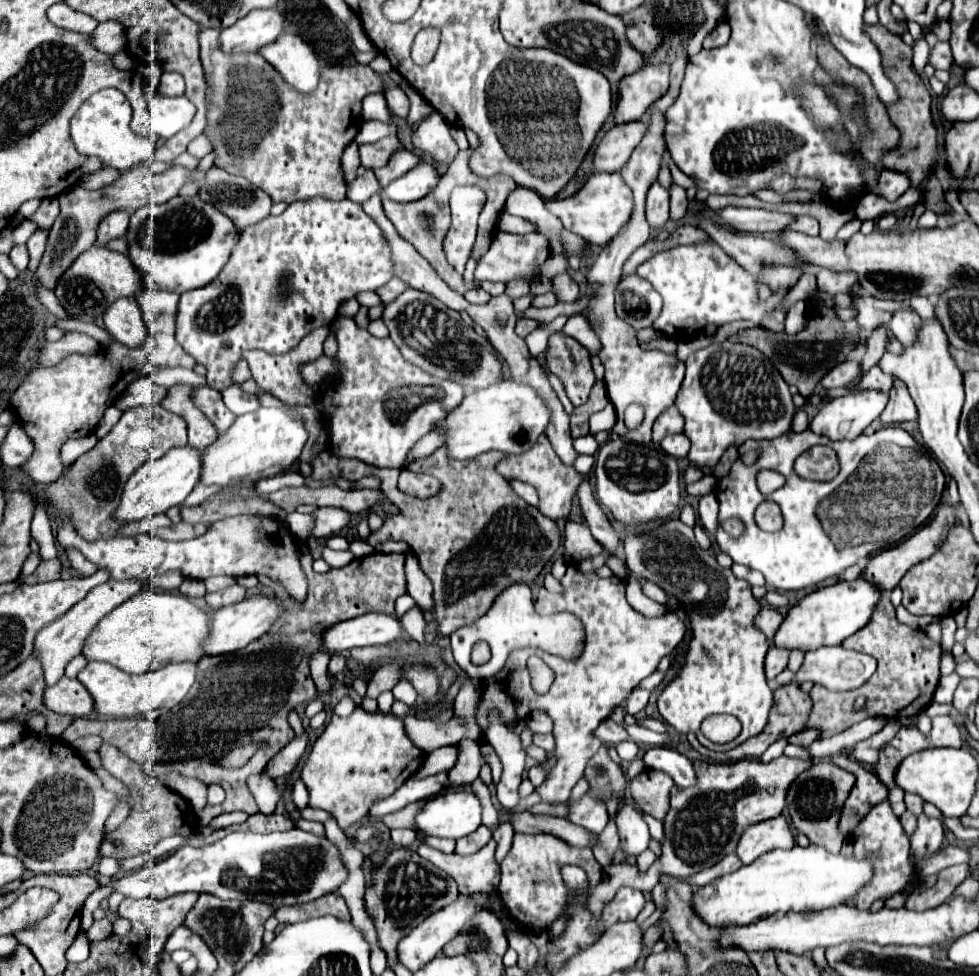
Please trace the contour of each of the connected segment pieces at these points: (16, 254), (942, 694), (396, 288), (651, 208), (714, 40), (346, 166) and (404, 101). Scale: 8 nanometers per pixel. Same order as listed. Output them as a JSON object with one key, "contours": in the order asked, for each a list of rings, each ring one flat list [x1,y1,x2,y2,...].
{"contours":[[[16,246,12,252,10,252,10,260,14,266,28,266,28,250,26,246]],[[957,674,950,675,950,679,941,679,936,688,933,700,938,703,951,703,953,701,954,691,960,681,957,681]],[[392,278,392,280,386,282,384,286,380,286,380,290,376,290,376,294,380,296,380,300,382,300,384,304,388,304,388,302,392,302,392,298,400,296,406,288,408,288,408,284,400,282,400,278]],[[656,182,656,186,652,186,652,190,648,192,648,200,646,200,646,220,654,230,666,226,668,222,668,200,670,200,668,190,664,190]],[[718,22,716,28,704,38,704,48,716,48,716,46,724,46,730,38,730,26,728,22]],[[352,142,348,144,348,148,342,154,342,172,344,172,344,180,352,182,356,178,356,168,360,166,360,158,358,158,358,144]],[[390,86,386,90,386,100,388,100,388,110,394,116,400,116,400,118,406,118,408,116,410,102,408,102,408,96,404,94,404,90,400,86]]]}

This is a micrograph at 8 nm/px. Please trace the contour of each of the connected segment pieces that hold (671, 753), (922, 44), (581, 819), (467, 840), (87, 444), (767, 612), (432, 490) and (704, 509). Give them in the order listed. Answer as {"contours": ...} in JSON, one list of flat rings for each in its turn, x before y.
{"contours":[[[666,746,648,748,644,752,642,760,644,760,646,768,666,772,680,788,688,788,688,786,692,786,692,782,696,782,696,772,694,772,692,762,672,748,666,748]],[[932,29,923,30,923,38,915,41,912,50,913,50,913,64,918,74,921,76,923,73,923,68,928,64,930,48,928,43,925,40,925,36,930,33]],[[584,796,582,800,570,800,568,820,576,822,578,826,584,826,592,833,600,833,608,822,606,804,588,796]],[[482,824,476,832,464,836,464,838,458,838,458,840,456,840,456,850,454,850,454,852,460,854,460,856,474,854,474,852,478,852,490,838,492,838,492,830,486,828,486,826]],[[90,434,90,436,84,436,84,438,76,438,76,440,68,440,62,446,62,462,64,462,64,466,70,466,76,458,80,458,88,450,92,450,96,446,96,442,98,442,96,434]],[[762,606,762,610,756,616,756,626,768,636,768,640,772,640,772,634,778,630,780,622,782,622,782,614,768,606]],[[402,470,398,478,398,490,404,490,406,494,416,498,428,498,440,490,440,482,428,474]],[[706,494,700,498,700,504,698,504,698,514,700,514,700,522,702,526,714,534,716,528,718,528,718,500,714,494]]]}

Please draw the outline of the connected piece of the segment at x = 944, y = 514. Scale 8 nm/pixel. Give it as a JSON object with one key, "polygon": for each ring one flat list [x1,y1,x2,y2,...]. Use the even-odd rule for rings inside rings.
{"polygon":[[940,504,940,506,936,508,936,514,932,516,932,520,930,520,924,528,920,528,914,536,910,536,908,540,904,540,904,542,900,542,900,544,888,548,888,550,882,550,880,554,872,556,872,558,868,560,864,572,862,572,862,580,874,584,880,592,892,590,894,586,898,586,900,578,910,570,910,566,914,566,916,562,922,562,924,558,932,556,932,552,934,552,936,548,940,548,940,542,944,542,948,530,950,530,954,524,956,524,956,510,954,510,952,506,948,506,948,504]]}

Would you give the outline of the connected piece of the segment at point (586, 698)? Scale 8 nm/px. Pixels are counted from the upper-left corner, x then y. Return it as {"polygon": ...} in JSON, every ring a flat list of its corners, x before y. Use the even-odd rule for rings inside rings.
{"polygon":[[602,554,586,558,582,562,572,562,572,564,568,564,568,570,560,580,560,584,562,584,560,594,552,594,546,588,540,588,540,592,538,592,538,598,536,598,536,604,534,604,538,614,554,614,554,612,568,610,568,612,574,612,584,622,584,628,586,628,586,648,584,648,584,654,578,660,560,660,558,656,552,656,552,654,544,652,544,662,556,674,556,680,554,680,554,684,550,686,550,690,546,694,536,694,530,686,530,676,526,672,526,660,532,654,532,650,528,650,528,652,526,650,524,652,516,650,516,652,510,654,510,658,506,660,506,666,504,666,504,670,508,674,506,678,494,678,494,680,488,678,488,680,482,682,482,686,484,686,482,688,482,698,480,698,480,704,476,708,476,722,480,726,482,738,486,734,488,714,492,710,498,712,498,716,504,724,516,724,518,720,524,720,534,710,546,712,552,718,554,723,552,733,554,742,556,742,554,754,556,754,558,762,556,762,552,774,548,776,548,780,538,788,544,802,566,802,570,798,570,790,582,778,586,762,602,746,602,742,594,736,594,730,598,728,598,724,602,720,606,720,616,706,620,706,620,702,628,696,628,692,638,682,642,682,644,678,648,678,656,670,658,662,678,646,678,642,684,638,684,630,686,630,682,620,676,614,666,614,666,616,660,616,660,618,646,618,640,612,636,612,626,602,626,586,624,584,620,586,620,580,614,578,614,576,612,578,600,578,596,574,596,570,600,566,604,566,604,556]]}

